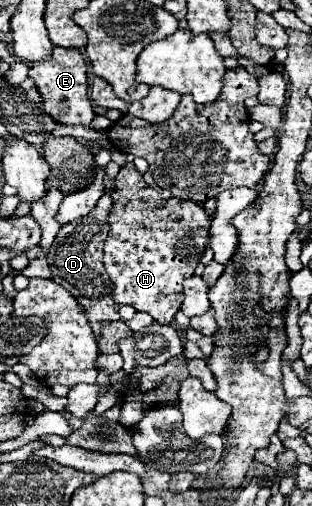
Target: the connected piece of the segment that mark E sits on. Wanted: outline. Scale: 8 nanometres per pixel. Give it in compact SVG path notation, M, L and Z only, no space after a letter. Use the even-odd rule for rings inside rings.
M55 46L53 48L53 58L47 62L37 62L31 64L29 76L35 80L35 86L43 98L43 108L55 122L59 124L79 124L79 126L89 126L91 120L95 118L91 100L89 100L87 85L87 66L77 48L63 48Z

